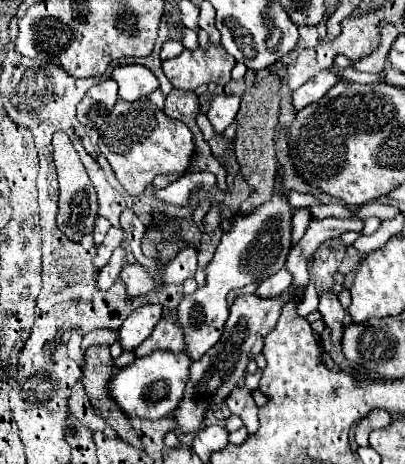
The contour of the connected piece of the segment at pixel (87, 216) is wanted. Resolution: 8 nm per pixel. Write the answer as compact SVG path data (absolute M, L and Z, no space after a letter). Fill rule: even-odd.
M65 132L53 134L53 160L59 176L59 214L57 214L57 226L59 230L73 242L79 242L83 236L93 232L93 224L97 220L97 192L87 176L85 166L81 164L81 158L77 150L73 148L69 136Z

